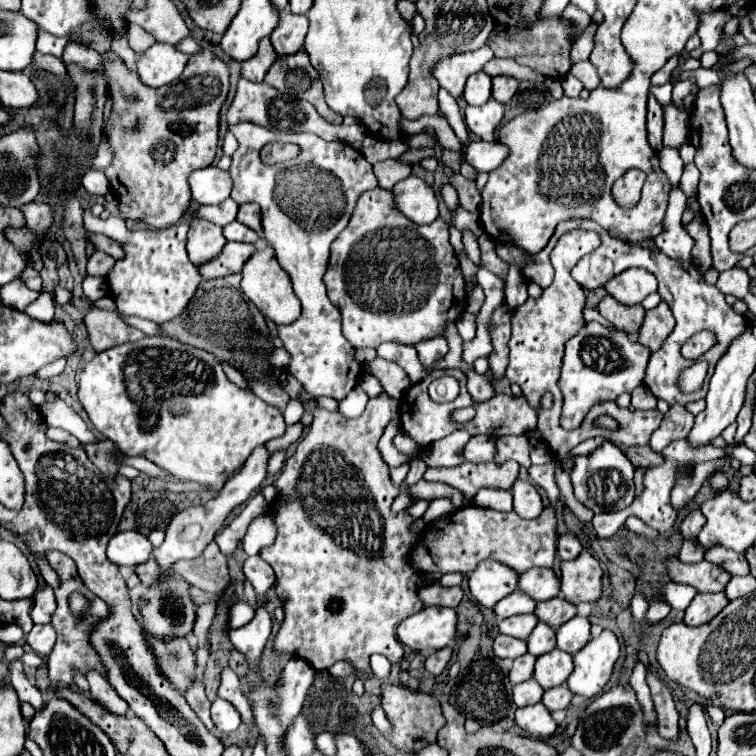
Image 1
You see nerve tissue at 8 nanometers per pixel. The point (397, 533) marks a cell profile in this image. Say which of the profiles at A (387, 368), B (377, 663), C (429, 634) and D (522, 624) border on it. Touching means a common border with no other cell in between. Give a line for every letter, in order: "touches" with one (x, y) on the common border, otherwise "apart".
A: touches (391, 396)
B: touches (377, 653)
C: touches (399, 624)
D: apart

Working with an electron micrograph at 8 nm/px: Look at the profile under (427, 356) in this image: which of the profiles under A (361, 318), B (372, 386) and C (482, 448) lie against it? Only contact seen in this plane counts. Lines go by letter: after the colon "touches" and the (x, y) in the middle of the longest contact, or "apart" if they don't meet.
A: touches (428, 338)
B: apart
C: apart

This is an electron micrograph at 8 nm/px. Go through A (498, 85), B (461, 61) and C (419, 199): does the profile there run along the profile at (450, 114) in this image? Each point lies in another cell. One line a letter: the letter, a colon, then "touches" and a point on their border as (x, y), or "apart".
A: apart
B: touches (450, 92)
C: apart

